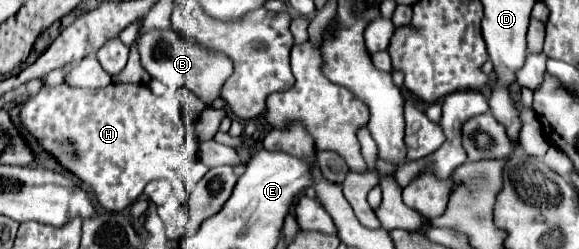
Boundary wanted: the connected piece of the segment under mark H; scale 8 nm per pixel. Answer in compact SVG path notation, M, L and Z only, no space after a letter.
M59 84L53 88L43 86L39 94L31 96L19 108L21 108L23 124L41 142L41 146L49 150L59 160L61 166L65 166L81 182L91 186L99 204L113 212L121 212L127 206L131 206L137 200L137 196L143 192L145 184L151 180L157 180L157 178L183 180L187 172L187 158L197 156L193 122L185 120L181 110L179 114L175 114L175 120L171 120L165 114L165 100L155 96L149 90L149 86L109 84L97 90L71 88L67 84Z

